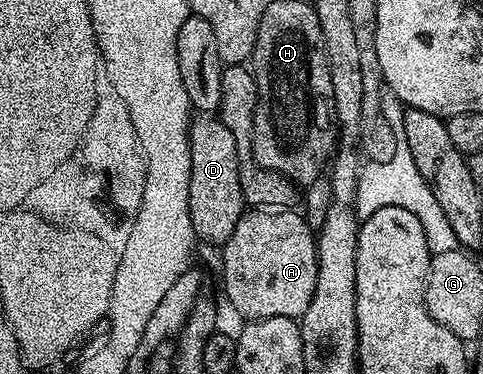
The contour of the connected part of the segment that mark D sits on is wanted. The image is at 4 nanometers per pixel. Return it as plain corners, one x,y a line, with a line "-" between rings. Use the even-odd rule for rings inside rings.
199,119
189,129
191,181
188,187
188,210
194,235
200,241
203,239
219,246
231,236
247,205
243,198
242,183
239,182
238,148
231,130
220,119

